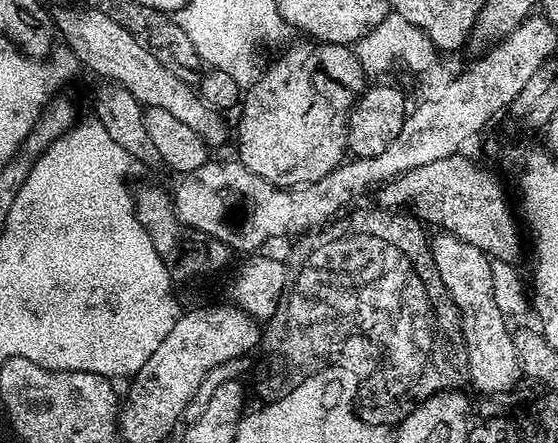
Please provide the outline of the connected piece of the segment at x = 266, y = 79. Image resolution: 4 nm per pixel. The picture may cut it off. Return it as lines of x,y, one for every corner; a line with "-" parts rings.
300,40
272,67
265,69
260,78
243,95
239,107
240,123
234,126
238,161
264,181
279,187
305,186
318,181
345,161
348,150
348,112
352,103
366,88
366,75
356,59
355,49
333,42

